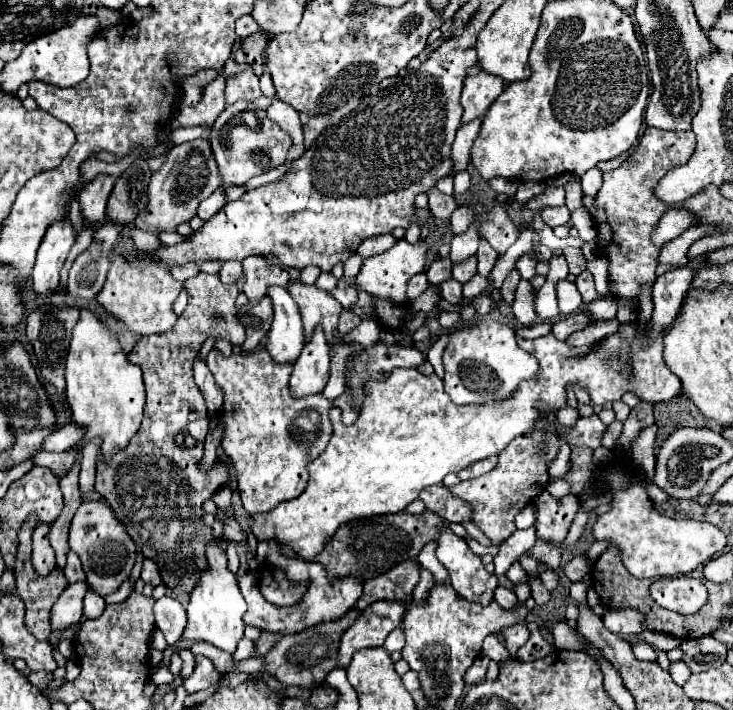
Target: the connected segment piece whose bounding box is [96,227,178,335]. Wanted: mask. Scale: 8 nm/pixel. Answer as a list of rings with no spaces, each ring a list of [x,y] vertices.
[[[124,227],[124,243],[114,247],[114,259],[110,263],[108,279],[104,289],[98,293],[98,303],[112,313],[118,321],[122,321],[128,329],[136,331],[138,335],[152,335],[152,333],[164,333],[174,325],[178,319],[172,311],[172,303],[178,297],[178,281],[172,277],[164,265],[126,265],[126,249],[136,249],[130,239],[130,229]]]

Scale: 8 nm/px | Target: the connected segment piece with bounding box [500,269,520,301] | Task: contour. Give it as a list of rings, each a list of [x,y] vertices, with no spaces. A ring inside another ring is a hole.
[[[512,269],[512,271],[508,273],[508,277],[504,279],[502,289],[500,289],[500,293],[502,293],[502,297],[504,297],[506,301],[512,301],[512,299],[514,299],[514,291],[516,291],[518,281],[520,281],[520,275],[518,275],[516,269]]]

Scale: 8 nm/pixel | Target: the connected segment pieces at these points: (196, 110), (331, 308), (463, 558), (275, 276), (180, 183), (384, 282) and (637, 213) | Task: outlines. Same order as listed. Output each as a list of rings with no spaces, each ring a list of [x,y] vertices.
[[[230,59],[222,73],[204,87],[202,91],[202,97],[196,105],[192,107],[186,107],[186,105],[180,105],[176,117],[180,121],[182,127],[188,127],[188,125],[212,125],[216,121],[216,117],[222,113],[222,109],[226,107],[226,99],[224,99],[224,87],[226,87],[226,79],[230,79],[232,75],[238,75],[242,71],[250,69],[248,63],[240,65],[236,63],[234,59]]]
[[[302,281],[290,283],[288,293],[294,297],[294,301],[300,307],[306,339],[310,339],[314,327],[320,325],[326,333],[328,343],[332,343],[332,335],[338,327],[342,305],[328,291],[318,289],[316,285],[304,285]]]
[[[450,531],[438,537],[438,559],[450,571],[450,583],[458,595],[476,603],[490,603],[494,599],[494,589],[498,579],[494,573],[484,569],[482,559],[468,547],[468,543]]]
[[[246,257],[242,265],[246,273],[244,293],[250,301],[260,301],[270,285],[286,287],[290,281],[290,275],[282,265],[274,265],[264,257]]]
[[[200,137],[182,145],[174,145],[168,153],[166,153],[166,161],[164,165],[154,171],[150,185],[148,185],[148,211],[142,213],[142,217],[138,217],[138,221],[134,221],[132,225],[144,229],[144,231],[176,231],[176,225],[190,221],[202,199],[210,197],[210,193],[222,185],[222,179],[218,177],[218,165],[214,161],[214,153],[210,149],[210,141]]]
[[[398,241],[392,249],[384,251],[382,255],[374,255],[364,259],[362,269],[356,277],[358,281],[358,289],[364,289],[366,293],[378,295],[378,297],[394,297],[394,301],[404,303],[406,301],[406,281],[424,271],[424,265],[428,261],[428,247],[424,241],[418,241],[416,245],[408,243],[408,241]]]
[[[646,127],[638,151],[618,169],[604,173],[602,187],[594,197],[596,211],[590,213],[596,223],[596,253],[608,261],[608,287],[612,297],[638,301],[642,287],[654,287],[658,257],[664,245],[652,241],[652,233],[662,215],[672,207],[660,201],[654,193],[658,181],[674,167],[686,165],[694,151],[692,131],[662,131]]]

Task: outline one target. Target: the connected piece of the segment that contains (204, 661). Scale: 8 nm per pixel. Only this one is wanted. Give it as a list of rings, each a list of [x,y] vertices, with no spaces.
[[[196,655],[194,673],[188,679],[184,679],[184,687],[186,687],[186,691],[196,693],[196,691],[206,689],[210,685],[218,685],[218,679],[220,679],[220,673],[214,669],[212,661],[208,657]]]

